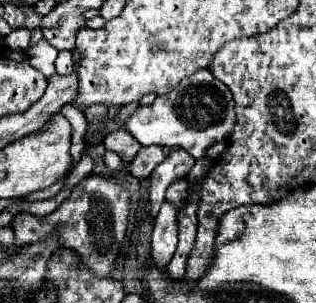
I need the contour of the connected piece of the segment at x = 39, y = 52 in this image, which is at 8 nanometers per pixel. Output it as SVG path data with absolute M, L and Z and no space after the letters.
M40 41L40 43L28 47L28 57L30 57L32 67L40 71L45 78L56 74L55 61L58 53L59 52L56 51L50 43L46 43L46 41Z

